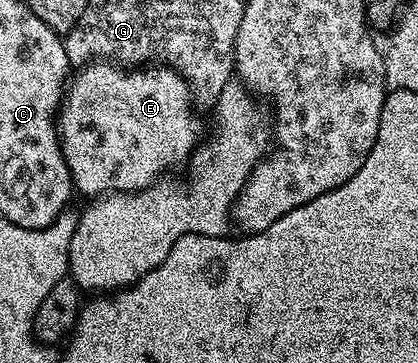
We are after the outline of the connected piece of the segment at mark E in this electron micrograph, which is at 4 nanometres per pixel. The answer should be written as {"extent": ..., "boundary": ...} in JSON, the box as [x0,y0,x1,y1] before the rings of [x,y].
{"extent":[57,61,204,197],"boundary":[[[96,61],[88,63],[76,75],[79,76],[76,79],[74,76],[70,80],[63,101],[59,105],[57,126],[59,129],[59,144],[63,150],[65,165],[71,174],[71,186],[78,194],[80,191],[83,195],[89,195],[88,197],[100,197],[112,192],[139,192],[151,186],[156,180],[162,180],[165,175],[163,171],[171,171],[174,167],[181,166],[182,163],[184,166],[190,160],[192,151],[195,150],[201,136],[204,134],[203,123],[195,116],[197,111],[193,106],[193,96],[187,81],[182,79],[175,71],[172,71],[170,67],[166,65],[147,65],[142,69],[128,69],[114,61]]]}

